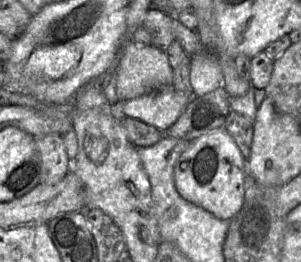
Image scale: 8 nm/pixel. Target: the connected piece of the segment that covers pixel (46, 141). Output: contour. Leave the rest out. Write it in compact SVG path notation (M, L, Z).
M50 133L36 138L41 158L40 183L57 184L70 171L70 159L67 156L63 135Z

